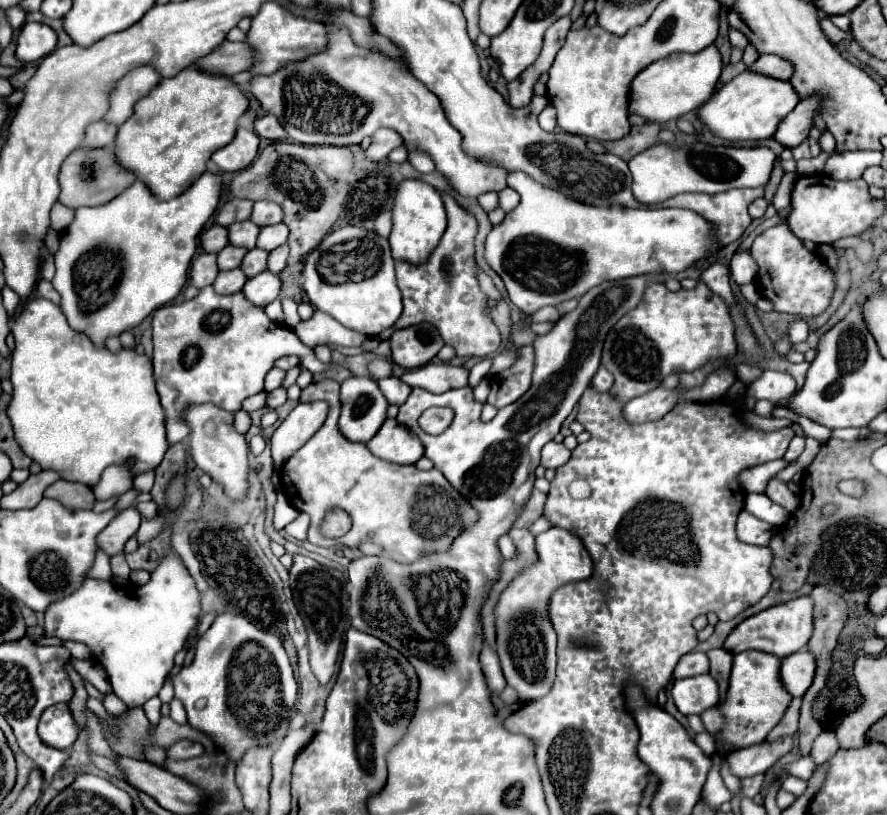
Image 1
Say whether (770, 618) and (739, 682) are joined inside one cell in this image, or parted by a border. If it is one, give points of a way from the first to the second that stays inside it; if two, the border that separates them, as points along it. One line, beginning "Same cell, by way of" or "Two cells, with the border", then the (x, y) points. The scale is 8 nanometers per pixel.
Two cells, with the border (733, 655), (735, 653), (745, 652), (748, 650), (759, 650), (765, 653), (774, 654), (774, 656), (777, 656), (781, 659)

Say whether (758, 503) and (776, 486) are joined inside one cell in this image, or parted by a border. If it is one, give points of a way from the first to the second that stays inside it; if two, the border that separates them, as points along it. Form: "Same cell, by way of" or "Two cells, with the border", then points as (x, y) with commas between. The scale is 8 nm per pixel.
Two cells, with the border (766, 493), (766, 496), (768, 496), (768, 498), (770, 498), (772, 502), (775, 502), (776, 504), (784, 507), (788, 512), (791, 513)

